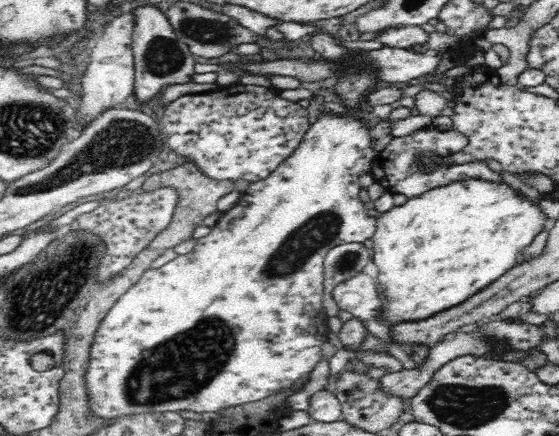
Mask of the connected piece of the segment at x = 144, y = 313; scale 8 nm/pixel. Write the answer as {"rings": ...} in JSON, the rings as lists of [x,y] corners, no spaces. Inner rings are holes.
{"rings":[[[317,33],[311,35],[312,47],[316,57],[333,65],[336,68],[337,84],[335,96],[341,100],[340,107],[345,108],[345,114],[322,112],[317,120],[309,125],[303,138],[295,150],[275,168],[271,175],[264,179],[251,181],[244,184],[240,192],[240,199],[236,205],[220,213],[216,225],[206,236],[196,239],[196,244],[189,254],[178,255],[159,268],[147,270],[141,280],[133,288],[125,292],[122,298],[110,308],[107,316],[99,326],[98,335],[91,344],[90,367],[87,370],[87,389],[91,397],[91,411],[95,415],[107,419],[116,419],[135,413],[179,412],[191,410],[193,412],[217,412],[229,407],[239,407],[242,404],[254,403],[273,392],[290,387],[296,380],[309,377],[315,365],[321,360],[321,346],[329,338],[327,326],[327,313],[323,309],[324,297],[324,262],[329,251],[335,247],[352,243],[363,243],[367,238],[372,238],[376,231],[378,220],[376,215],[366,211],[364,202],[359,199],[359,176],[370,172],[372,162],[377,158],[378,152],[371,144],[370,128],[361,120],[361,114],[367,112],[370,97],[375,95],[383,79],[379,77],[379,66],[371,65],[367,61],[366,52],[343,48],[341,44],[327,34]]]}

